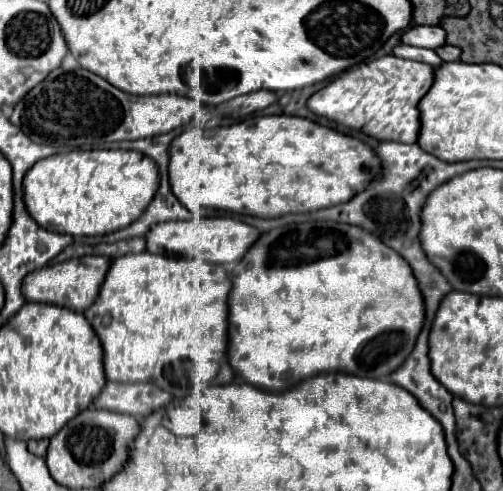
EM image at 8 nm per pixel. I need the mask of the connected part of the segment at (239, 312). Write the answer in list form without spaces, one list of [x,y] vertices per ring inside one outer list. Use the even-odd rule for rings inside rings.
[[[303,222],[295,226],[285,228],[273,228],[269,232],[263,232],[247,250],[247,254],[237,262],[237,266],[231,270],[231,294],[227,300],[227,358],[235,374],[257,386],[271,392],[283,392],[299,384],[303,378],[309,378],[319,372],[341,370],[349,374],[361,374],[371,378],[381,378],[391,374],[391,370],[397,370],[403,364],[403,358],[411,354],[411,346],[415,346],[415,338],[419,334],[419,326],[423,326],[423,306],[419,306],[419,286],[415,286],[415,278],[411,278],[411,268],[395,250],[389,246],[383,246],[379,238],[373,234],[367,234],[367,230],[359,230],[359,226],[351,224],[339,224],[339,222]]]

